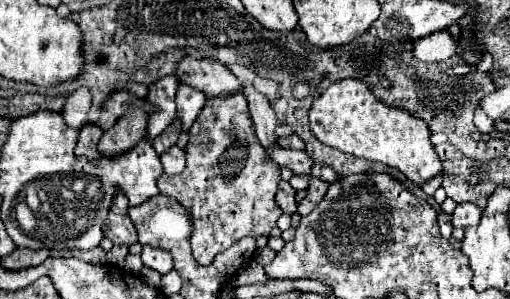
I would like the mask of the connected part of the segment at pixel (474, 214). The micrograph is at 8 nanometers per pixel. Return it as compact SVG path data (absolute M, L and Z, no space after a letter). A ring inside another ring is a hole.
M457 204L453 212L453 226L461 226L461 228L477 226L479 218L481 218L481 208L477 208L475 204Z

